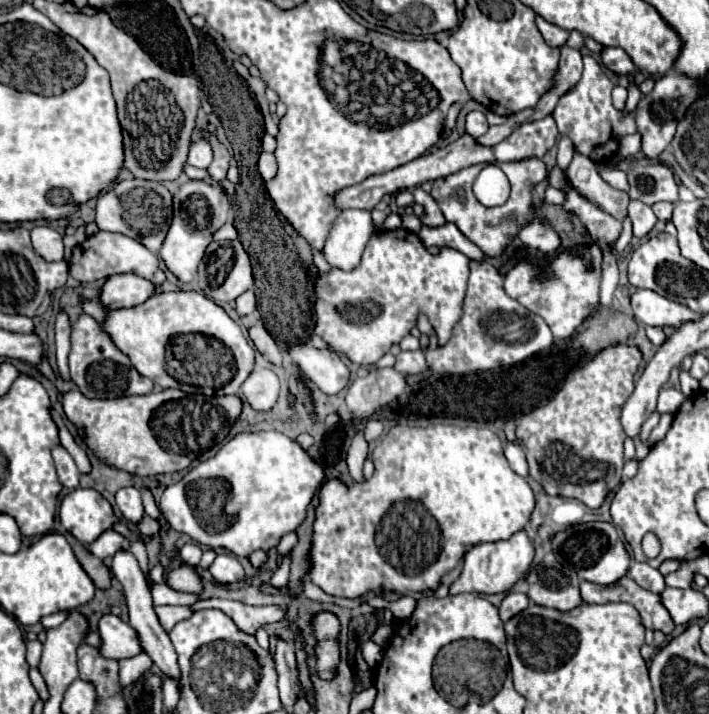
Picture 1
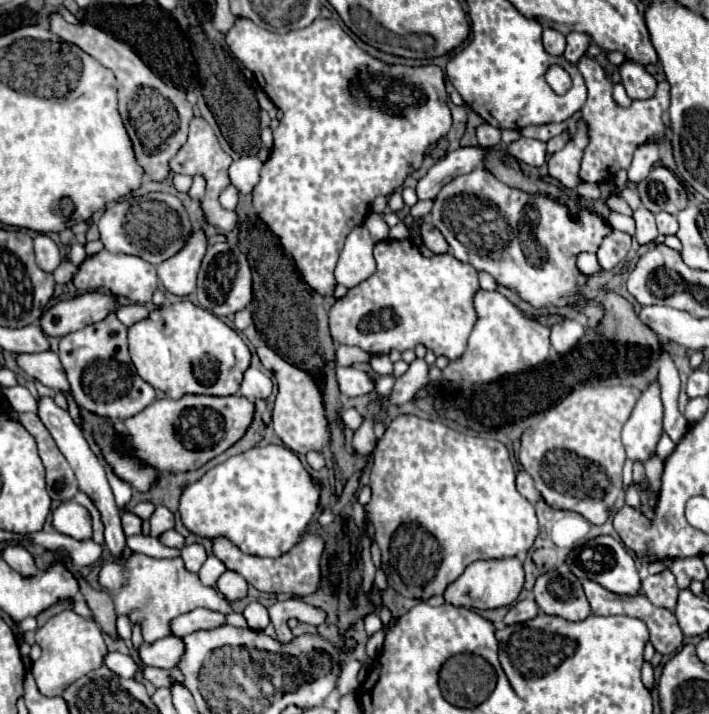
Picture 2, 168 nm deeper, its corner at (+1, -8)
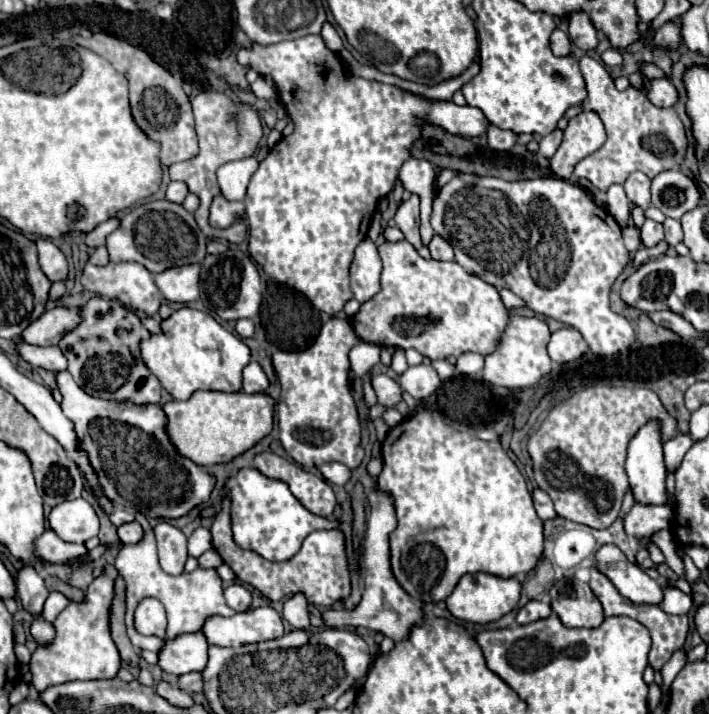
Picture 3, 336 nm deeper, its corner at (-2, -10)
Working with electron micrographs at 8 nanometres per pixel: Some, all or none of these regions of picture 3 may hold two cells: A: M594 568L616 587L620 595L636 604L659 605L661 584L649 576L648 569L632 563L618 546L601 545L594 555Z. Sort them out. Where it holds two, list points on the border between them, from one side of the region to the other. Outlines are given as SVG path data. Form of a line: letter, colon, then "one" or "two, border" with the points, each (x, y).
A: one

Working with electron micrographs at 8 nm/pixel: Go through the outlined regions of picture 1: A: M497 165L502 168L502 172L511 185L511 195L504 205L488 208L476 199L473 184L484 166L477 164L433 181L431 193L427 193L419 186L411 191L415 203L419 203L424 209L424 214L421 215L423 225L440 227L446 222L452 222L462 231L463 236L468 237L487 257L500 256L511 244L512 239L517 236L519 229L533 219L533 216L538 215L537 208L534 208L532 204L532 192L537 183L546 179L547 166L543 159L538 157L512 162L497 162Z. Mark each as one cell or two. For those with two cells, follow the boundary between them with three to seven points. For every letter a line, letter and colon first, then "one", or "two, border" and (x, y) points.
A: two, border (431, 193), (438, 207), (447, 221)

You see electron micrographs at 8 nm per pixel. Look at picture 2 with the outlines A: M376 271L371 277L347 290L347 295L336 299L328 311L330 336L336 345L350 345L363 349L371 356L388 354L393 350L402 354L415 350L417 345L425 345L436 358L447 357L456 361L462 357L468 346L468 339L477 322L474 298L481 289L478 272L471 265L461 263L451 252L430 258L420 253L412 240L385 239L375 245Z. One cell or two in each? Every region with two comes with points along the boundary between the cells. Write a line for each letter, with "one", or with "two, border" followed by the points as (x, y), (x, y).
A: one

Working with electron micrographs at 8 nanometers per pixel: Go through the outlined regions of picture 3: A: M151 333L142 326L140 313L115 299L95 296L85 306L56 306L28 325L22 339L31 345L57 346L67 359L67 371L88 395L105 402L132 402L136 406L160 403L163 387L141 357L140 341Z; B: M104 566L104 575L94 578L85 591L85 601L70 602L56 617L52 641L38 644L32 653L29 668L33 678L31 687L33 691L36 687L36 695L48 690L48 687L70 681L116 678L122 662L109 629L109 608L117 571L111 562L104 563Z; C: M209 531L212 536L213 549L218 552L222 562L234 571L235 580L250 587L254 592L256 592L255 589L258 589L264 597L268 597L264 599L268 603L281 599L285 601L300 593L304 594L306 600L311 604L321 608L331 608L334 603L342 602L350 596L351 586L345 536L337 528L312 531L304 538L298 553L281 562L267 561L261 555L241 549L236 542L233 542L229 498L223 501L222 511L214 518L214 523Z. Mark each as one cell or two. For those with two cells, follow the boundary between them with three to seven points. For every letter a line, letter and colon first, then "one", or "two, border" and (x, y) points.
A: two, border (82, 307), (82, 321), (72, 328), (57, 343), (57, 346)
B: one
C: one

